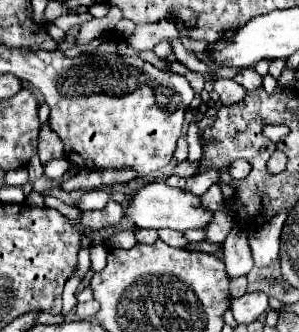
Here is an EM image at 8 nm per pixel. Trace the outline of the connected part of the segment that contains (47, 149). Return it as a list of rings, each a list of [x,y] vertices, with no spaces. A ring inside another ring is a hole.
[[[47,124],[41,126],[37,150],[39,150],[39,158],[43,166],[53,158],[63,158],[63,142],[59,142],[59,136]]]

